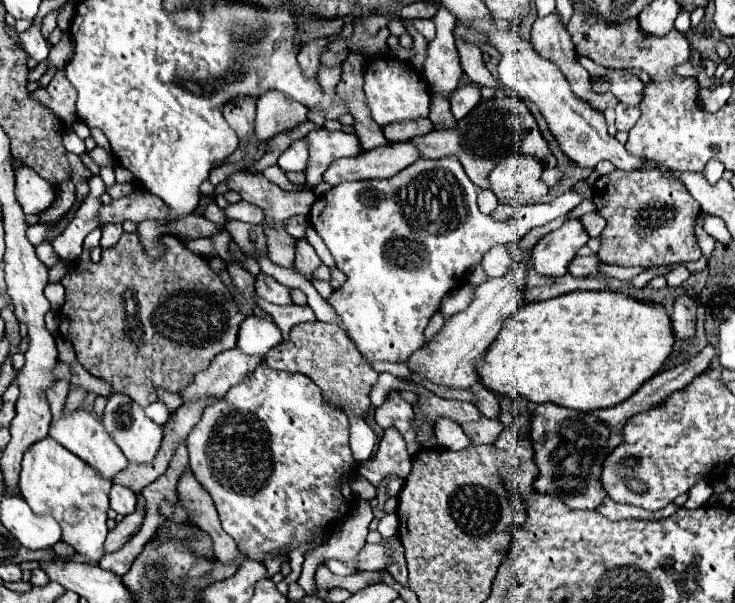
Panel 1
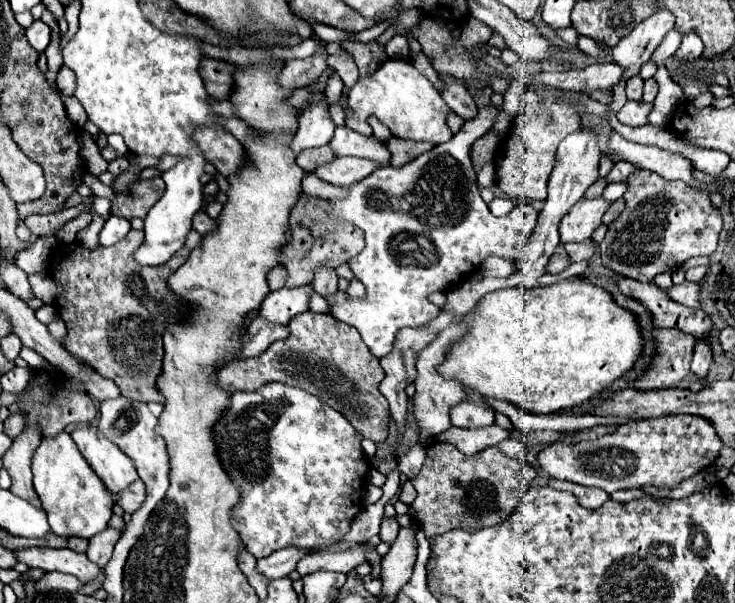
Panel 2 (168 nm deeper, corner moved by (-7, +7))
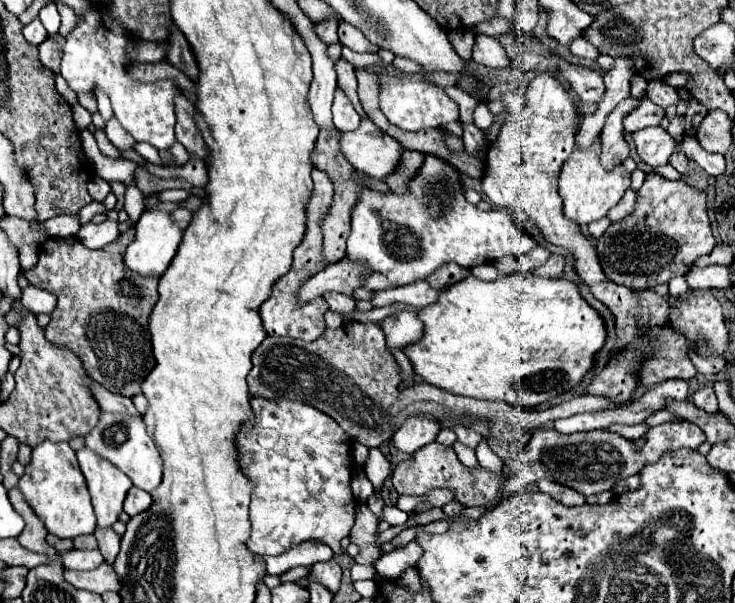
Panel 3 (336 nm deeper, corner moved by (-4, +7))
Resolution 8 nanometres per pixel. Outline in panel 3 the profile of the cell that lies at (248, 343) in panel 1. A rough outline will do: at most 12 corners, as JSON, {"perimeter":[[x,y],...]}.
{"perimeter":[[349,260],[327,266],[299,288],[311,302],[329,290],[351,294],[367,274]]}

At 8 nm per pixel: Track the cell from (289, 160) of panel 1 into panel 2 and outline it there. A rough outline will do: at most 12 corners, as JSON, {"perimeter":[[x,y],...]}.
{"perimeter":[[310,104],[300,114],[300,128],[292,142],[298,154],[326,146],[336,124],[330,104]]}

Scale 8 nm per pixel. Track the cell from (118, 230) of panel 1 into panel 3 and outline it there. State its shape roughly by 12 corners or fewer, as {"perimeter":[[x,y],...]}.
{"perimeter":[[117,220],[87,222],[77,238],[87,248],[103,248],[121,234]]}

